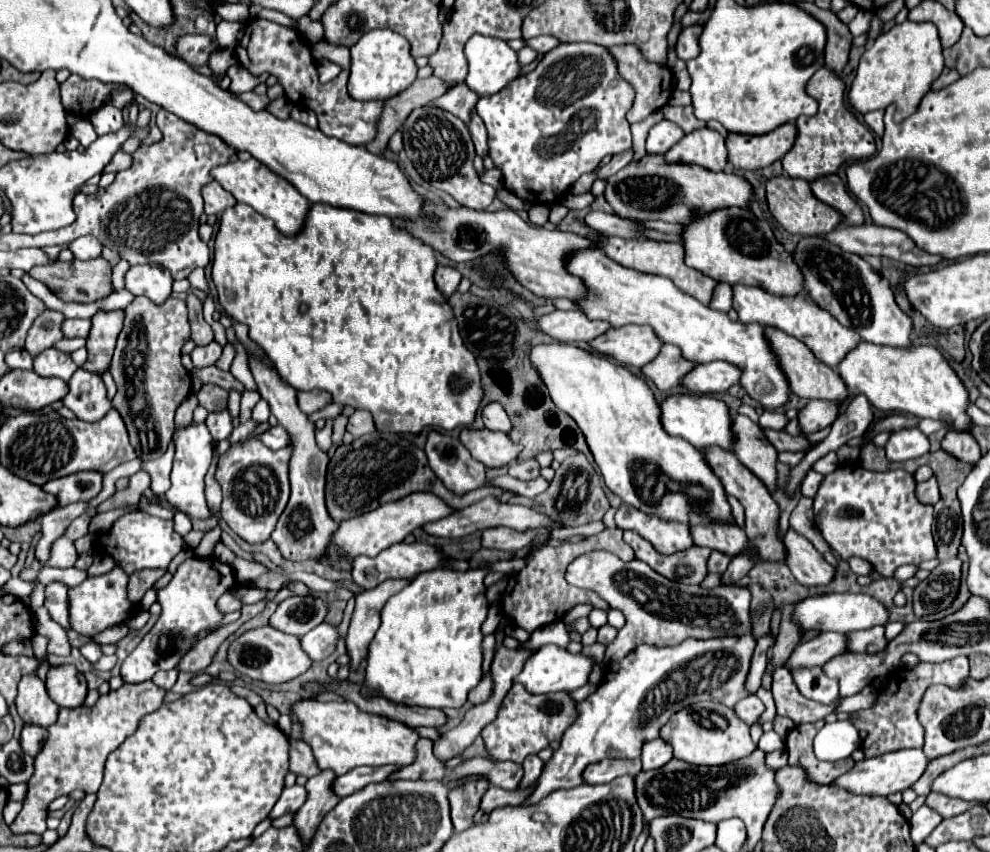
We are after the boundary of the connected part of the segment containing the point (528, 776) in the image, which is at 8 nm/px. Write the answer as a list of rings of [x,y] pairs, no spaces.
[[[530,755],[528,759],[525,759],[522,763],[524,775],[518,785],[518,789],[528,789],[534,781],[536,781],[542,773],[544,768],[544,762],[538,757],[538,755]]]

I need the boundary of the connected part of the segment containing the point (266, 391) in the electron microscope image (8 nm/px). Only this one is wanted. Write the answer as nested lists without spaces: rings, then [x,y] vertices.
[[[250,353],[250,371],[258,383],[258,391],[262,399],[268,401],[272,415],[278,419],[282,427],[288,429],[294,445],[294,453],[290,459],[290,483],[292,483],[292,495],[284,509],[284,513],[278,519],[276,531],[272,533],[272,541],[278,545],[280,553],[288,561],[306,561],[306,559],[320,559],[326,555],[326,549],[330,545],[330,535],[336,531],[338,523],[328,515],[324,505],[324,483],[326,483],[326,465],[328,455],[318,449],[314,439],[314,423],[308,421],[308,417],[298,409],[296,405],[296,389],[290,387],[284,379],[280,379],[276,367],[268,361],[268,357],[256,357]]]

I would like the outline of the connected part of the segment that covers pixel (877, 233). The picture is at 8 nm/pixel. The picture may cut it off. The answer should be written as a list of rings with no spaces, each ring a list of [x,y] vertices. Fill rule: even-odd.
[[[864,225],[864,227],[836,227],[832,233],[826,235],[828,241],[832,241],[834,245],[838,245],[844,251],[856,253],[856,255],[880,255],[880,257],[890,257],[894,261],[912,265],[912,267],[932,267],[938,261],[942,261],[942,257],[934,257],[922,249],[918,249],[914,245],[914,241],[910,241],[910,237],[906,237],[902,231],[898,229],[890,229],[890,227],[880,227],[880,225]]]

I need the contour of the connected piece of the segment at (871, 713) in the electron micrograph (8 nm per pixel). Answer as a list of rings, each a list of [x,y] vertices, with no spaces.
[[[956,657],[944,663],[918,663],[912,671],[894,671],[894,675],[888,677],[886,689],[880,693],[878,703],[872,709],[852,713],[852,723],[866,731],[868,737],[862,741],[862,751],[866,757],[878,757],[890,751],[910,749],[910,747],[922,747],[924,745],[924,729],[918,721],[918,705],[928,685],[932,683],[944,683],[948,687],[962,687],[968,679],[968,659]]]

